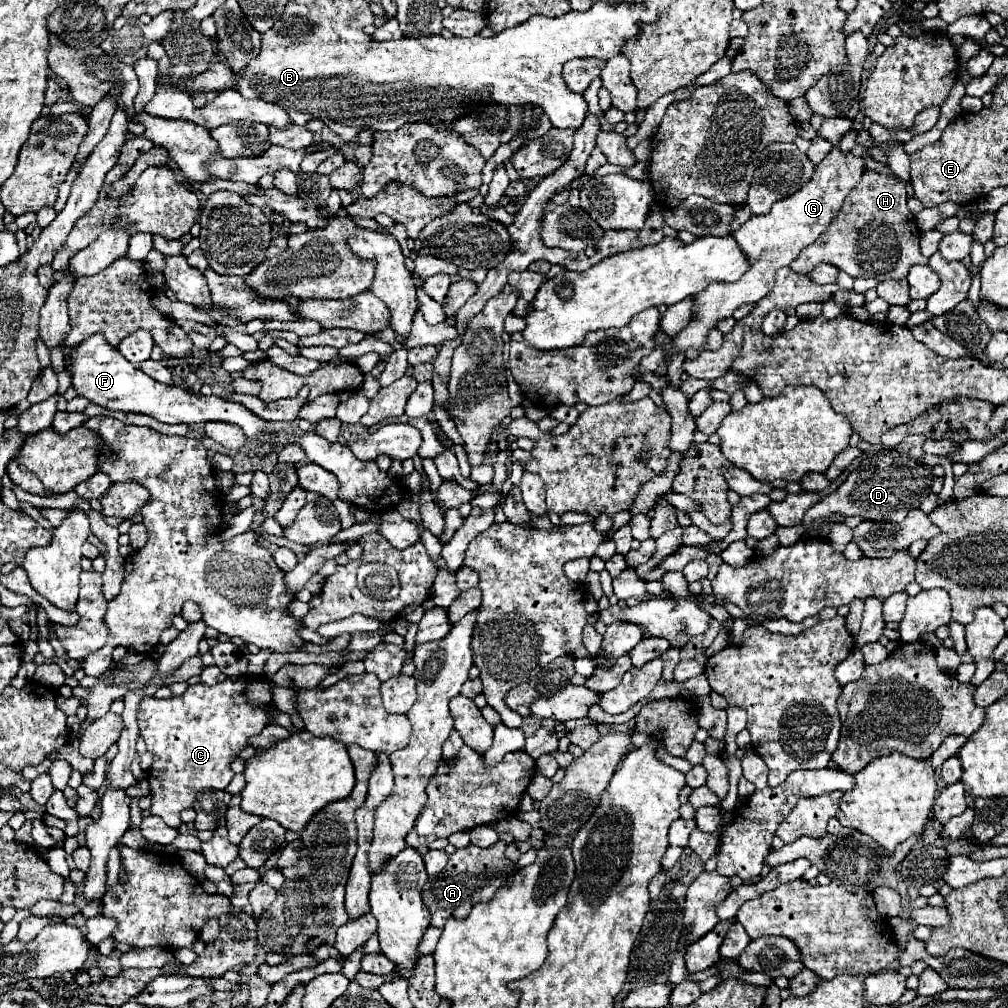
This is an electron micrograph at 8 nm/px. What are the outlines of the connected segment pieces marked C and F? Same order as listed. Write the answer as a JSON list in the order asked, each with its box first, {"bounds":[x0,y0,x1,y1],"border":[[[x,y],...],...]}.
[{"bounds":[138,676,276,828],"border":[[[246,676],[240,680],[224,680],[214,686],[204,686],[204,684],[194,684],[188,686],[188,690],[178,696],[178,698],[168,698],[168,700],[158,700],[158,698],[144,698],[142,706],[138,710],[138,728],[140,736],[146,742],[148,752],[154,754],[152,762],[152,772],[150,778],[156,782],[150,782],[152,786],[152,808],[150,812],[154,816],[160,816],[168,826],[178,828],[182,824],[180,812],[184,808],[190,808],[194,802],[194,796],[204,790],[204,788],[226,788],[234,776],[230,770],[230,762],[234,756],[246,748],[248,738],[256,736],[262,732],[264,726],[268,726],[274,698],[272,690],[276,684],[268,678]]]},{"bounds":[72,334,266,438],"border":[[[94,334],[86,338],[80,346],[74,348],[72,354],[72,386],[78,392],[78,396],[84,396],[86,400],[100,404],[108,410],[120,410],[120,412],[134,412],[134,414],[146,414],[150,418],[156,418],[158,422],[166,424],[196,424],[196,422],[232,422],[244,430],[246,436],[258,438],[258,434],[266,432],[266,422],[258,416],[254,416],[250,410],[246,410],[242,404],[226,402],[218,396],[202,396],[194,394],[190,390],[184,390],[178,384],[160,384],[156,380],[150,380],[142,370],[134,368],[116,346],[110,346],[102,334]]]}]

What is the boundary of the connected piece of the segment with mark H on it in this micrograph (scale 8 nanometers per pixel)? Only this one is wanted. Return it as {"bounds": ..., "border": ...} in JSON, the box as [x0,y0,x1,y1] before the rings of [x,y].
{"bounds":[790,170,928,278],"border":[[[866,170],[828,226],[828,242],[818,240],[806,246],[790,268],[798,274],[808,274],[816,264],[828,262],[854,278],[906,278],[914,264],[928,264],[928,258],[920,254],[920,230],[906,206],[906,198],[906,184],[900,178]]]}

